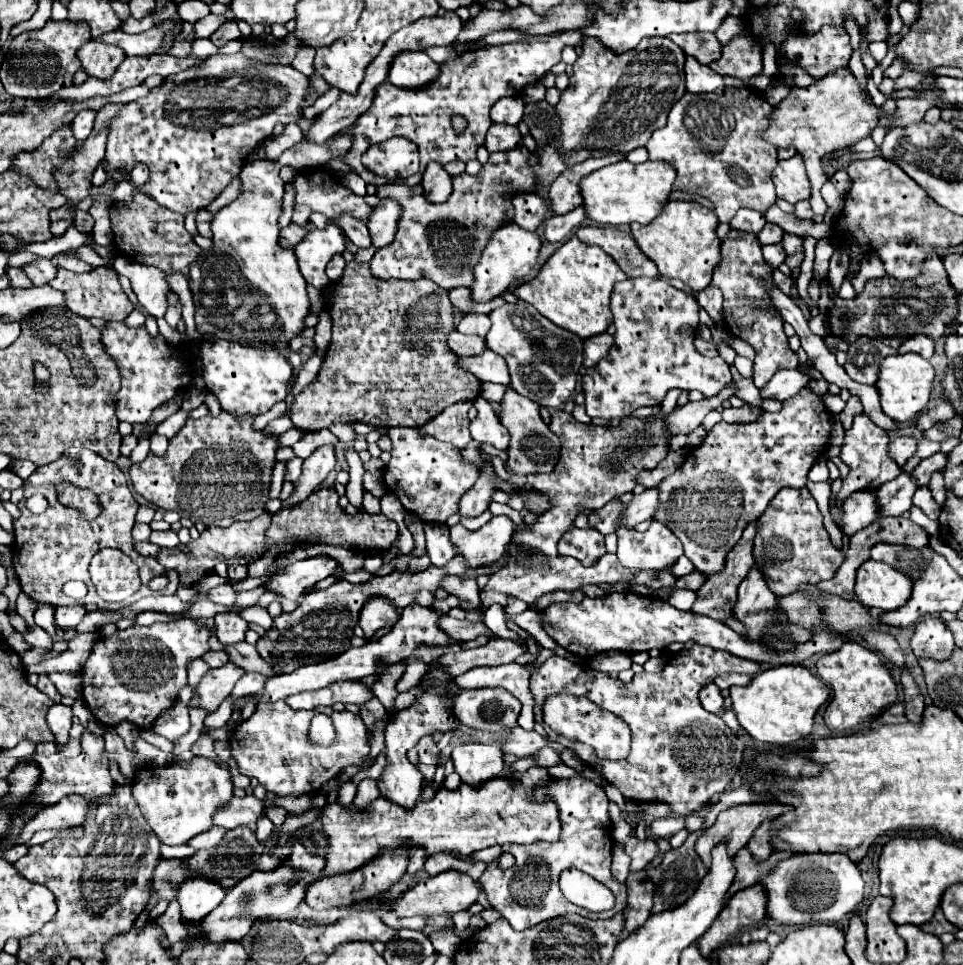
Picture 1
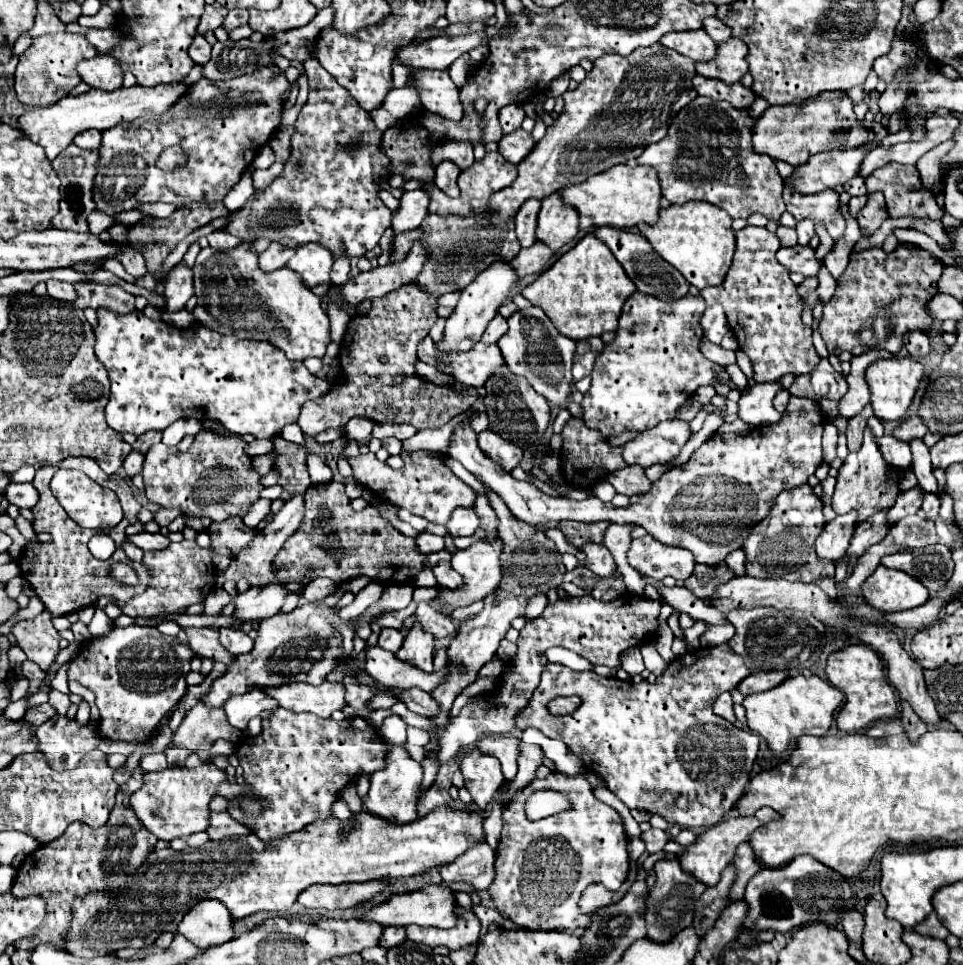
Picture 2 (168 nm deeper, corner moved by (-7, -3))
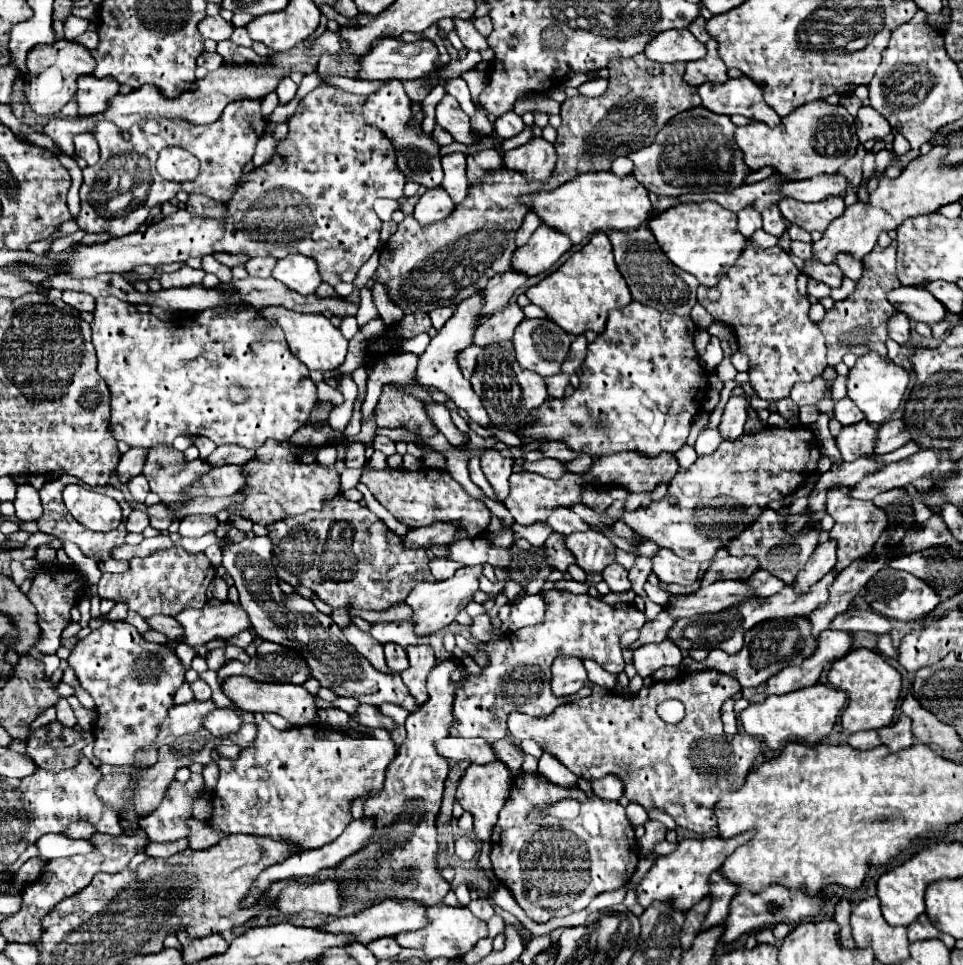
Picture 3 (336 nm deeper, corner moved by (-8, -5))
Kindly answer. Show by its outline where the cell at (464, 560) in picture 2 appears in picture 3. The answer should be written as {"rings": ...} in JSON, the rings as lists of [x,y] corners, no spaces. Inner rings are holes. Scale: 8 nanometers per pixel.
{"rings":[[[481,565],[459,569],[451,579],[439,581],[439,583],[417,583],[415,589],[407,595],[405,603],[411,607],[411,623],[417,637],[437,633],[439,629],[451,625],[455,621],[455,615],[467,607],[469,601],[473,601],[473,593],[479,589],[479,575]]]}

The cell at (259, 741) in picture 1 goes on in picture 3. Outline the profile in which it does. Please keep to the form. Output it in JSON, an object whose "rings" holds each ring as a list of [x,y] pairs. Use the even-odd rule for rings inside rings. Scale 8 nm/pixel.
{"rings":[[[261,721],[257,723],[257,739],[253,743],[253,747],[249,749],[243,749],[241,755],[235,759],[235,761],[229,761],[229,769],[233,773],[225,773],[225,759],[219,759],[219,781],[217,781],[217,787],[215,787],[215,801],[213,801],[213,817],[209,819],[211,827],[215,827],[215,831],[223,831],[223,833],[231,833],[231,835],[237,835],[237,833],[243,833],[243,835],[257,835],[257,837],[271,837],[275,841],[287,841],[297,853],[301,851],[311,851],[311,849],[319,849],[331,841],[335,841],[347,827],[347,823],[351,823],[351,803],[355,799],[367,799],[367,795],[375,795],[383,789],[383,779],[385,779],[385,769],[389,767],[391,759],[395,759],[395,743],[393,741],[379,741],[379,739],[373,739],[373,737],[349,737],[341,731],[333,731],[333,729],[327,729],[325,725],[313,725],[313,727],[289,727],[289,729],[275,729],[273,725],[269,725],[267,721]]]}

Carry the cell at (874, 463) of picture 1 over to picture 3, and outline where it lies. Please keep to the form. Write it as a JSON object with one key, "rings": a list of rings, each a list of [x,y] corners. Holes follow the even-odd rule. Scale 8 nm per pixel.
{"rings":[[[831,489],[825,497],[825,513],[829,513],[835,521],[833,529],[829,531],[829,539],[837,543],[837,565],[833,567],[835,575],[839,575],[845,567],[849,567],[853,561],[863,559],[871,553],[873,545],[879,541],[883,529],[887,527],[887,515],[883,509],[875,507],[871,501],[859,501],[853,497],[847,497],[849,489]]]}

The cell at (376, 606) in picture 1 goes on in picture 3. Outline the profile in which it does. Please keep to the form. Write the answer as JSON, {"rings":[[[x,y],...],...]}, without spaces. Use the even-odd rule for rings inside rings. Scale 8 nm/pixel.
{"rings":[[[387,643],[385,645],[385,659],[387,659],[387,667],[395,673],[401,673],[403,669],[409,667],[409,661],[407,661],[407,653],[403,647],[395,645],[395,643]]]}

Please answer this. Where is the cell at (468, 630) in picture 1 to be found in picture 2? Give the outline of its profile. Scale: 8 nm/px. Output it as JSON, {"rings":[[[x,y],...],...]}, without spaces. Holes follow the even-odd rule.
{"rings":[[[422,601],[418,603],[414,615],[410,615],[406,621],[404,621],[404,629],[410,629],[410,625],[414,625],[414,621],[418,621],[424,631],[432,633],[436,639],[444,639],[444,637],[454,637],[454,633],[458,633],[454,621],[450,615],[442,615],[438,611],[434,611],[428,603]]]}

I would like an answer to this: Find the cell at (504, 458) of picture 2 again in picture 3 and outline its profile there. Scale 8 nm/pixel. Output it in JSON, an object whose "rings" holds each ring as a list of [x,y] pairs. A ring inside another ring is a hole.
{"rings":[[[489,451],[481,455],[481,469],[491,483],[497,501],[505,501],[509,495],[509,475],[513,473],[513,461],[501,457],[499,451]]]}

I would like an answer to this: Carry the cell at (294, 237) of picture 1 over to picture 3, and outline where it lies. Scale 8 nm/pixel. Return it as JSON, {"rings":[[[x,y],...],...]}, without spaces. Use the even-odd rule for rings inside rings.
{"rings":[[[255,257],[255,259],[251,259],[245,265],[245,269],[253,277],[269,277],[271,275],[271,269],[275,267],[275,263],[277,261],[273,257]]]}

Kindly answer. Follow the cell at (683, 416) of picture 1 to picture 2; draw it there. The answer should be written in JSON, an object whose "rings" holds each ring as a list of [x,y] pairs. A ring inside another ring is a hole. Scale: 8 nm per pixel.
{"rings":[[[662,421],[662,425],[640,433],[624,445],[624,461],[628,465],[642,465],[644,469],[654,463],[668,463],[680,453],[690,435],[688,421]]]}

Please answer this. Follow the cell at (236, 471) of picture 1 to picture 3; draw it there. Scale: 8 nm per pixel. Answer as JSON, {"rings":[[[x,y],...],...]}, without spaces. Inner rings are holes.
{"rings":[[[163,445],[147,451],[143,475],[147,477],[151,491],[157,493],[163,503],[175,503],[183,499],[181,491],[209,469],[211,465],[207,465],[203,459],[189,463],[181,451]]]}

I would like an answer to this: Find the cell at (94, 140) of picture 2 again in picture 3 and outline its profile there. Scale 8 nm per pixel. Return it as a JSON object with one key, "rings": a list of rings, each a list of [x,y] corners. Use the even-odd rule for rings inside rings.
{"rings":[[[79,133],[73,139],[75,151],[79,157],[87,161],[87,165],[95,165],[99,161],[99,147],[95,143],[95,137],[91,133]]]}

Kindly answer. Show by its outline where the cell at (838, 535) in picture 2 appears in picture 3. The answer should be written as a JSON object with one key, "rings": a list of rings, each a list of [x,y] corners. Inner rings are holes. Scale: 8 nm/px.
{"rings":[[[825,541],[821,545],[817,545],[817,549],[813,551],[813,555],[805,563],[805,567],[797,573],[793,587],[797,591],[807,591],[807,587],[811,587],[819,579],[823,579],[823,575],[827,575],[835,565],[835,553],[837,553],[837,545],[833,541],[831,543]]]}

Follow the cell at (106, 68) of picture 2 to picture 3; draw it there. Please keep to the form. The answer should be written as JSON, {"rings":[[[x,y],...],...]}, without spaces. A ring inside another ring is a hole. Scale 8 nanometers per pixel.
{"rings":[[[93,75],[79,77],[79,89],[75,101],[79,105],[77,115],[97,115],[107,109],[107,101],[111,101],[119,93],[119,83],[113,79],[95,79]]]}

